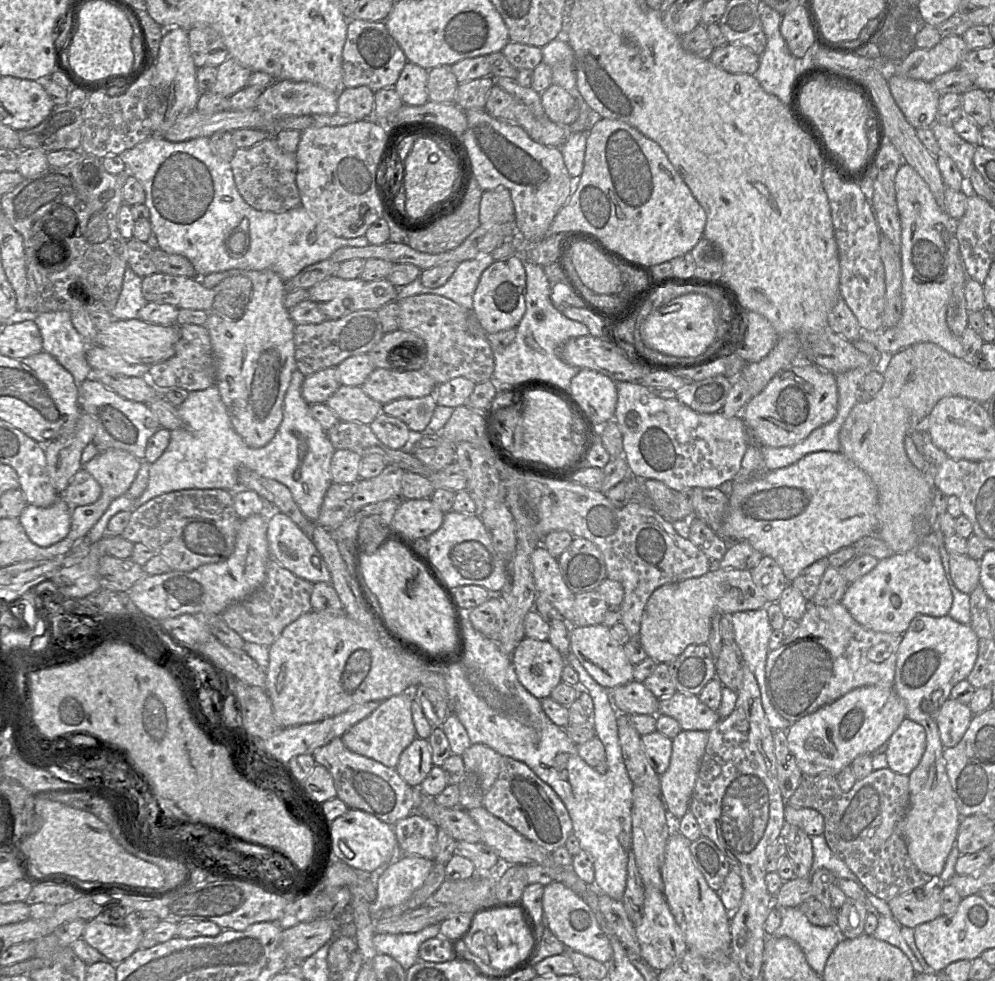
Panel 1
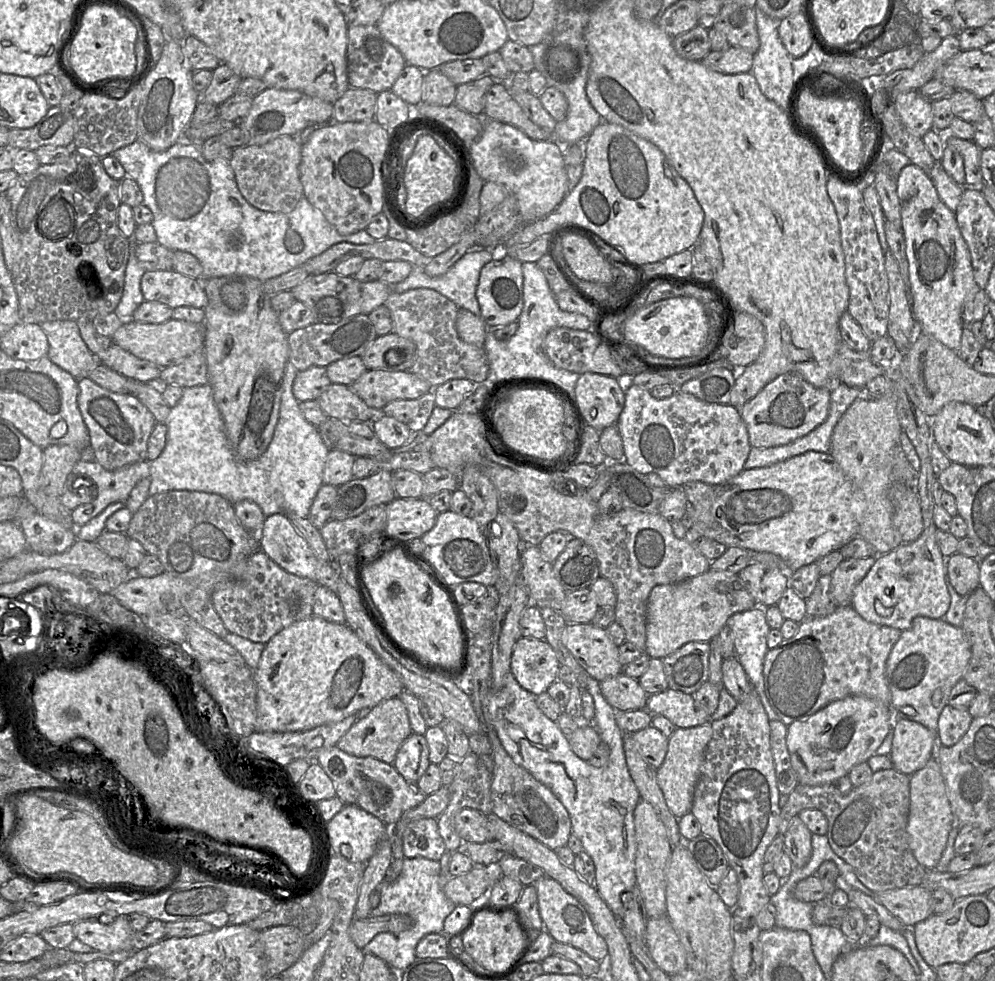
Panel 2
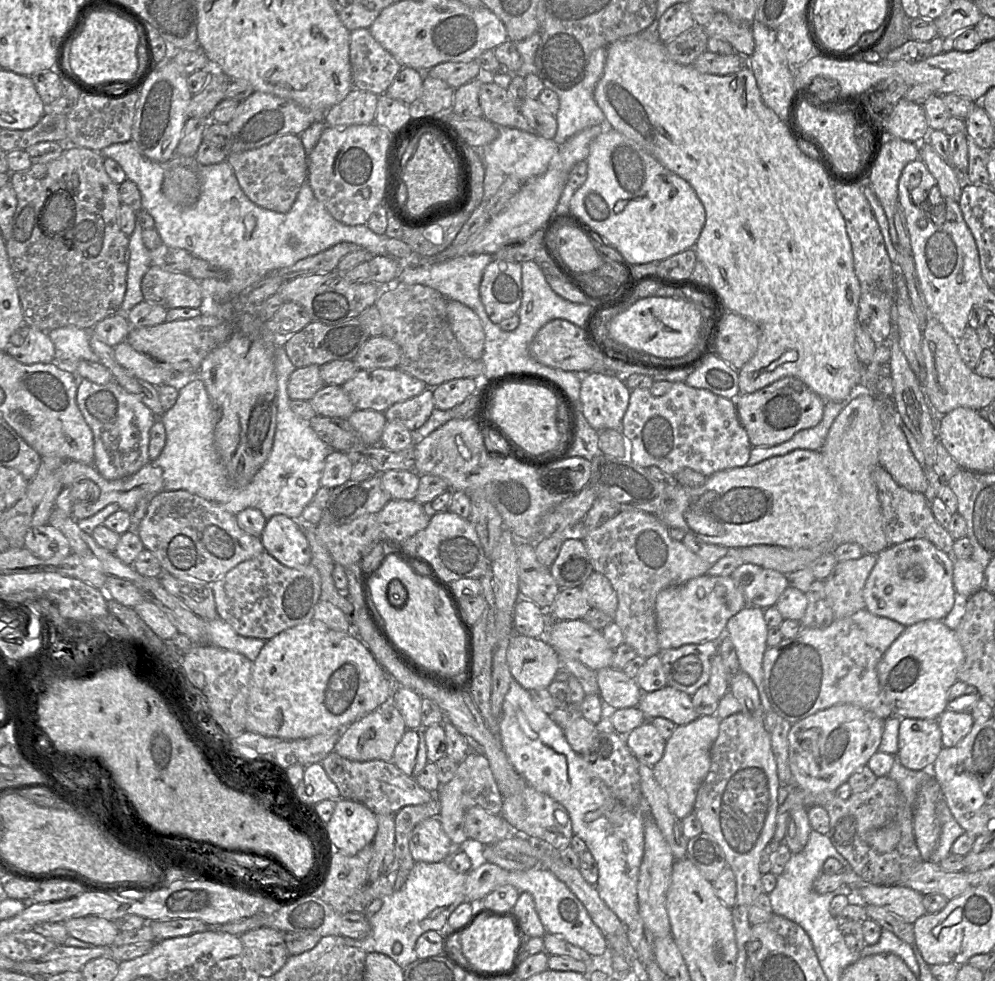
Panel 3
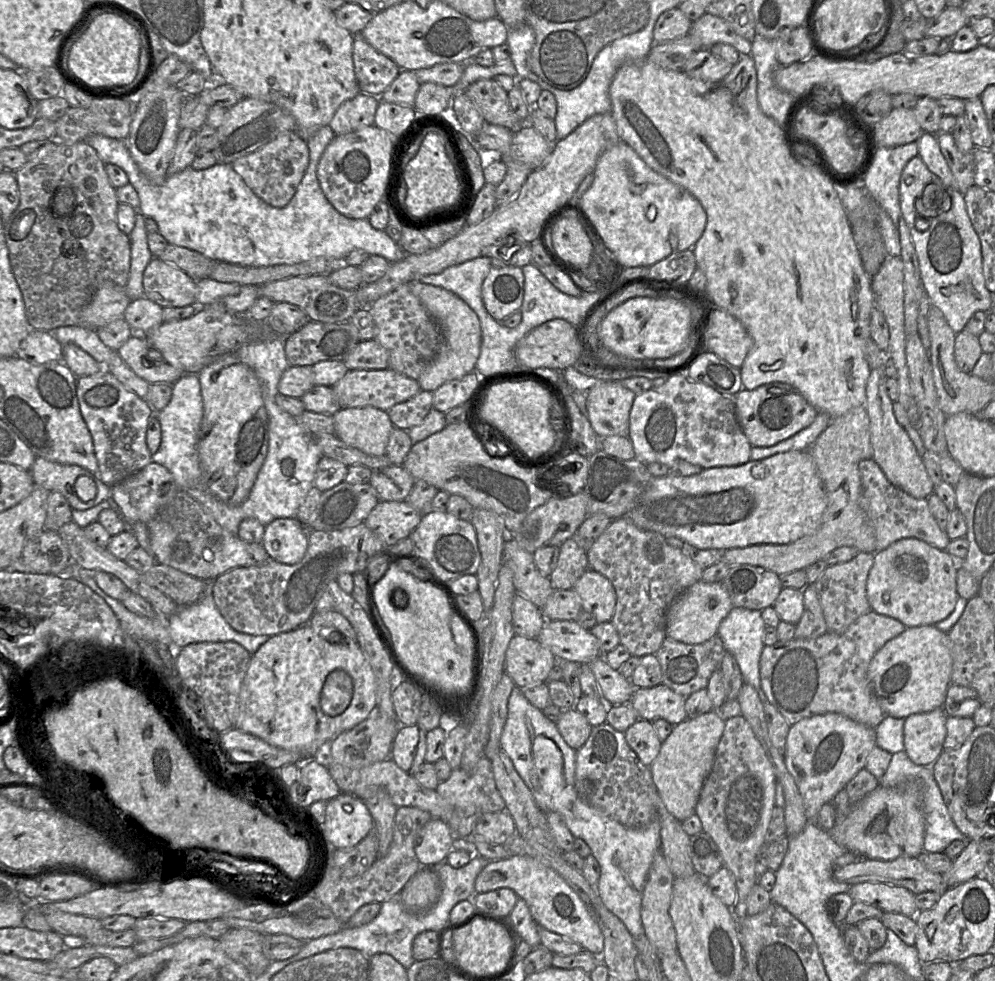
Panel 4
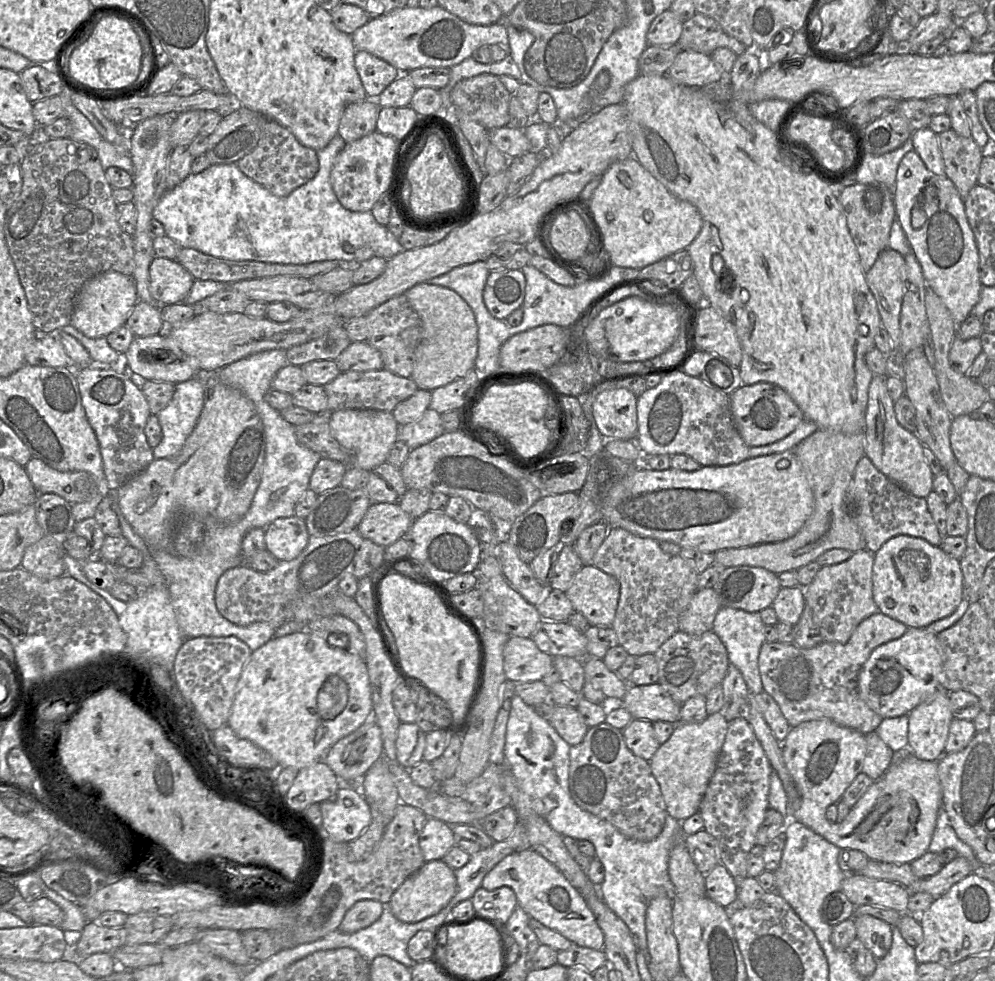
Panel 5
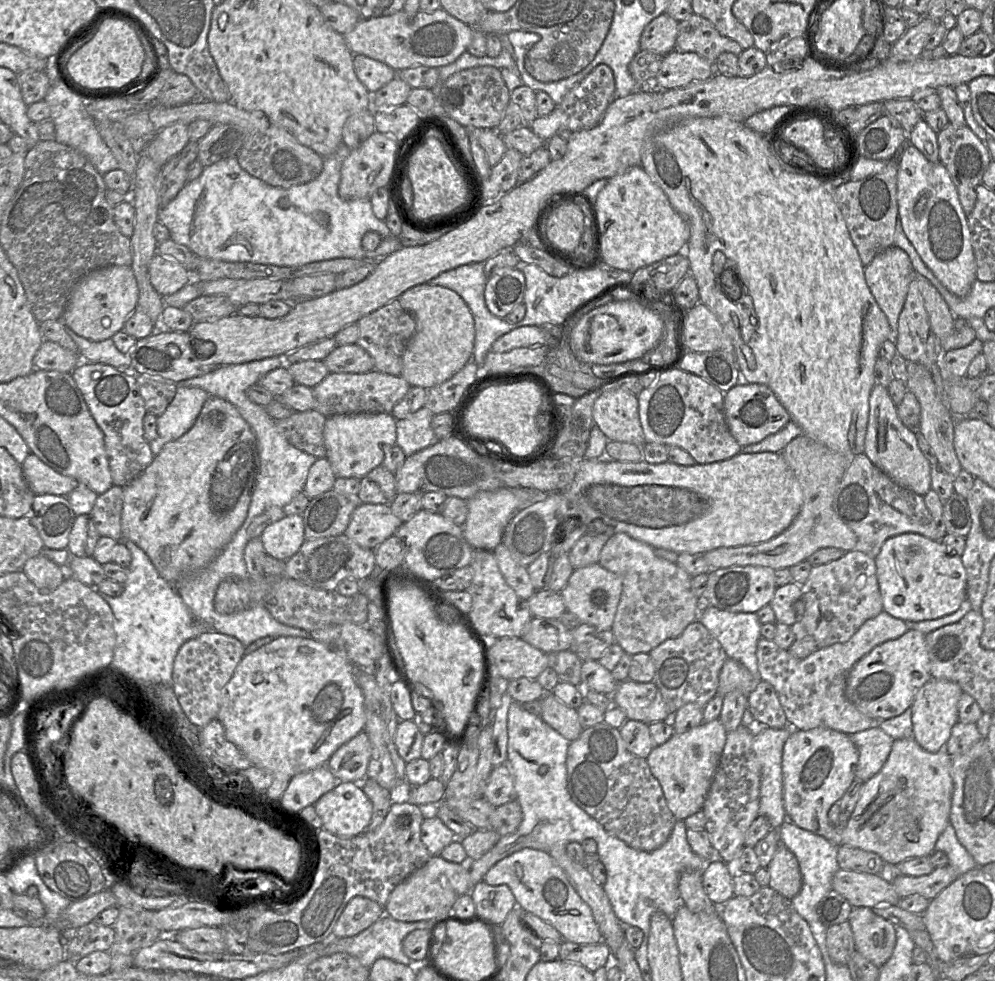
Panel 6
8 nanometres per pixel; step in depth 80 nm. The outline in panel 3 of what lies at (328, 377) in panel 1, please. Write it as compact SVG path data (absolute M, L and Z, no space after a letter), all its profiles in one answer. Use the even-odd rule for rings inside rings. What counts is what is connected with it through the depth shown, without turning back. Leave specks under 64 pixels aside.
M309 365L293 371L288 381L287 392L291 400L309 401L323 386L325 383L320 376L320 366Z

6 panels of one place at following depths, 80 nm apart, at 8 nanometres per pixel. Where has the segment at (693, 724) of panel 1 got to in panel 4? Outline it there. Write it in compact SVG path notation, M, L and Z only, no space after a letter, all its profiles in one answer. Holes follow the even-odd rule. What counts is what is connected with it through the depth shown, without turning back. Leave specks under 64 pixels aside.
M659 684L651 688L636 688L629 704L639 719L651 722L664 719L675 726L688 718L685 701L684 696Z

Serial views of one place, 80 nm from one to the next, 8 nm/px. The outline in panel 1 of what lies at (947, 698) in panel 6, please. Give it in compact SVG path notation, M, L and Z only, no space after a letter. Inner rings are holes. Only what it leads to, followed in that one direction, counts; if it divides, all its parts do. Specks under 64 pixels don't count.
M905 718L887 741L884 752L888 768L909 775L919 764L926 749L926 732L919 723Z

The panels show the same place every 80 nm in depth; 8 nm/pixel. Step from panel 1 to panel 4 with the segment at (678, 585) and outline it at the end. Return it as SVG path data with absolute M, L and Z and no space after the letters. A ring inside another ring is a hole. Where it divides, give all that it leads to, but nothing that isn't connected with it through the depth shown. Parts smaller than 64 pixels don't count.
M699 580L682 592L666 612L666 637L686 644L700 644L718 634L721 621L733 608L722 582Z

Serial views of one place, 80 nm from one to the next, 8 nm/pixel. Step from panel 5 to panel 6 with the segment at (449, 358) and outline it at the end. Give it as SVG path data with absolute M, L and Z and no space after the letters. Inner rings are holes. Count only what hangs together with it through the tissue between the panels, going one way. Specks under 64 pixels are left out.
M426 283L406 290L397 299L416 321L416 331L403 355L401 377L411 386L425 389L453 377L472 358L474 349L474 318L466 303L450 289Z

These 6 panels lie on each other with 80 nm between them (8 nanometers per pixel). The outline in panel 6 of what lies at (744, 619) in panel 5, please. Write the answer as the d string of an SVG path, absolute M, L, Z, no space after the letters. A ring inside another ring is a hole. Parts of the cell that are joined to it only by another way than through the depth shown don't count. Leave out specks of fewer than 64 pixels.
M704 605L700 607L698 620L720 642L728 658L742 663L758 682L762 680L756 656L762 637L757 613L730 612Z

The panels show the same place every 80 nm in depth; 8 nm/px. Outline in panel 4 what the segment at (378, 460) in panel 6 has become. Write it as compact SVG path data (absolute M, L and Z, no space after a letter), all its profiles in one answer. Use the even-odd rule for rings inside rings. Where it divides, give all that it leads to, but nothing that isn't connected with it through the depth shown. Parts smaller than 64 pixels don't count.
M375 407L341 408L332 416L335 434L344 443L368 455L381 456L386 454L389 435L394 428L386 411Z

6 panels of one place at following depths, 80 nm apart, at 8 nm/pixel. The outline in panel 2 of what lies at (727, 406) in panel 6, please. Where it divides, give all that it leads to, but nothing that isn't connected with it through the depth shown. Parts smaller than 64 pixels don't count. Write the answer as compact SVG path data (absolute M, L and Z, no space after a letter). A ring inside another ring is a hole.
M798 372L779 375L740 409L751 447L765 448L789 444L823 423L829 411L831 390L815 387Z

